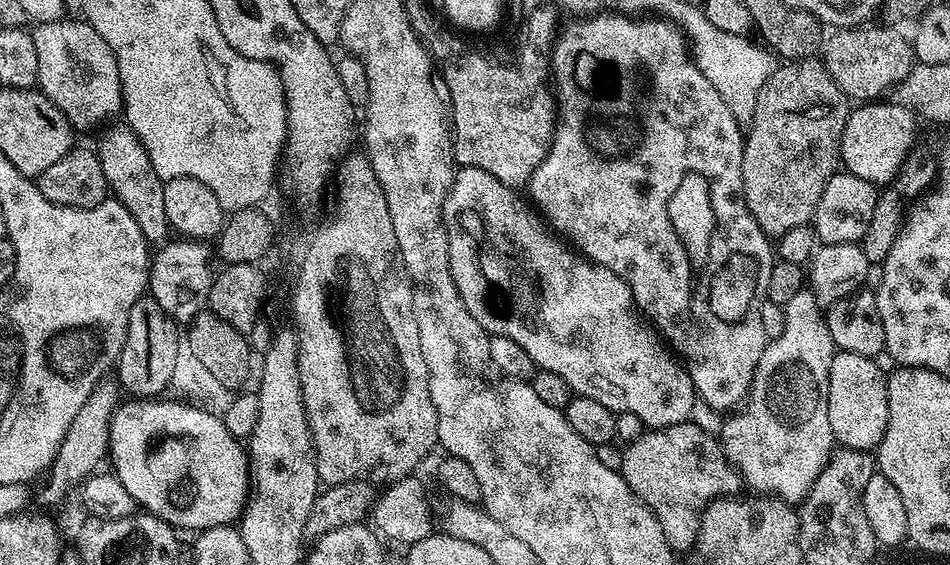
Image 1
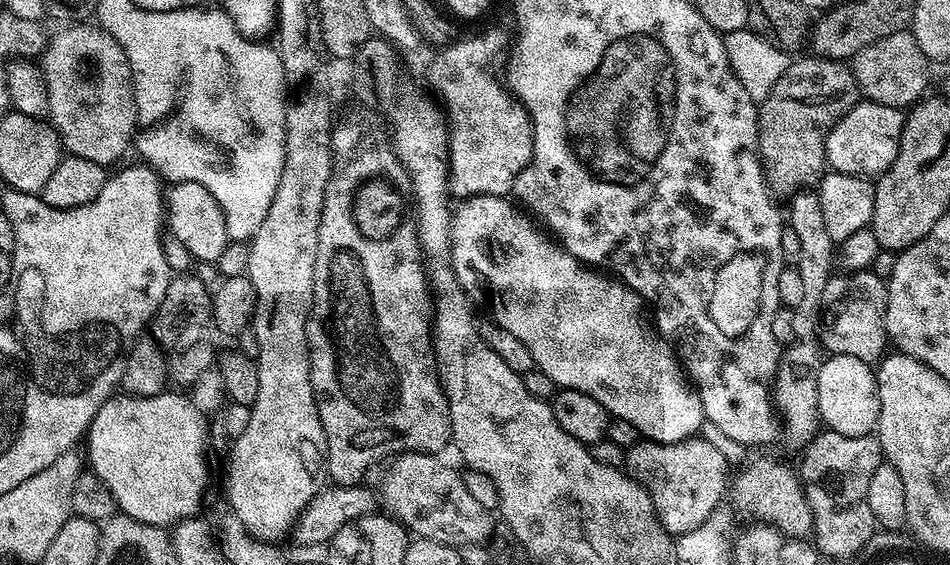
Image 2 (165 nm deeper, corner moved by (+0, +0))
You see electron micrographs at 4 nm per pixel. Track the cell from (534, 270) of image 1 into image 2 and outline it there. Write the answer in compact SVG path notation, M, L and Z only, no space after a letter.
M470 196L461 204L464 205L452 212L452 250L450 253L452 261L450 261L450 267L456 273L458 282L463 286L465 292L470 294L471 299L476 302L484 299L488 303L489 310L492 311L491 319L498 326L502 326L502 330L510 330L510 334L514 334L514 338L518 338L518 342L522 342L522 346L526 346L526 350L530 350L536 367L541 368L560 388L573 388L574 390L582 390L582 394L590 394L590 398L602 402L602 406L607 410L609 417L626 418L626 422L631 422L640 431L641 437L657 440L663 444L673 444L674 442L691 440L699 433L700 427L705 422L700 393L690 383L673 345L669 344L656 331L650 323L649 317L648 320L644 317L646 304L636 291L611 275L601 274L599 271L581 264L551 235L541 231L511 199L502 196Z

